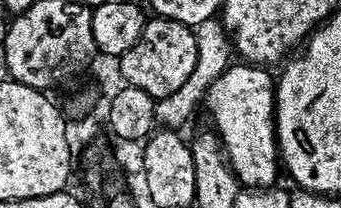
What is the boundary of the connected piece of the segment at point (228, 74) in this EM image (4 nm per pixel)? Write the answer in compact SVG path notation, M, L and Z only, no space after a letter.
M236 64L229 65L226 72L222 72L222 76L218 76L218 80L214 80L214 84L210 84L207 94L203 98L203 105L207 108L208 114L212 117L211 129L214 131L217 138L220 139L220 145L225 154L228 156L228 164L232 167L232 171L236 174L236 179L239 180L241 187L244 188L265 188L275 187L278 180L276 177L282 174L282 163L280 161L280 147L276 145L276 83L273 75L268 75L263 65L260 64Z

